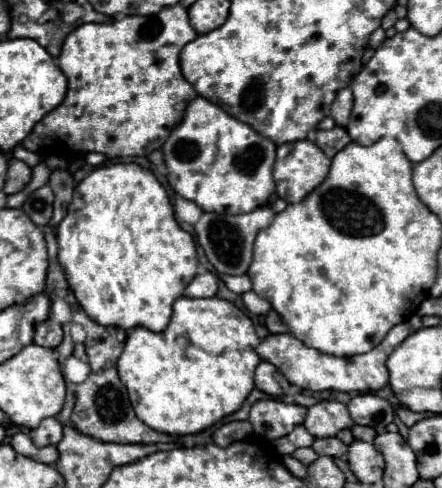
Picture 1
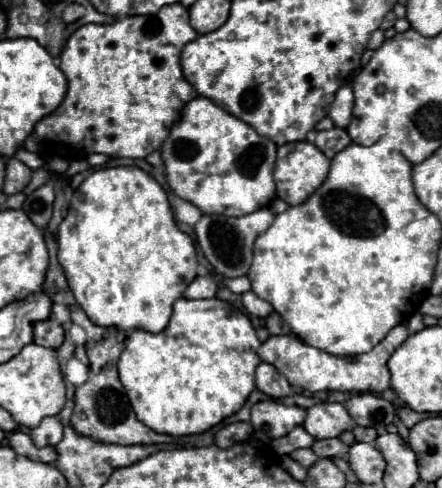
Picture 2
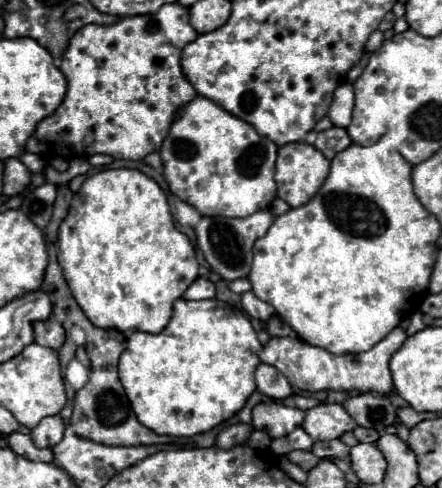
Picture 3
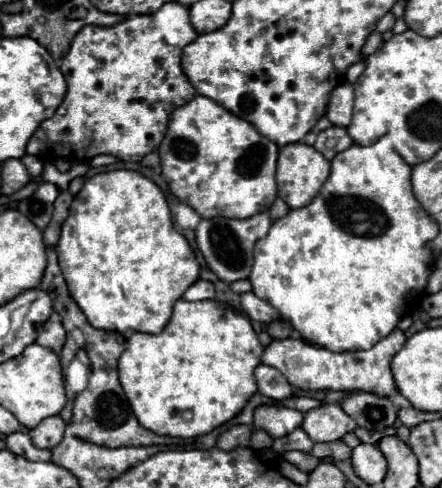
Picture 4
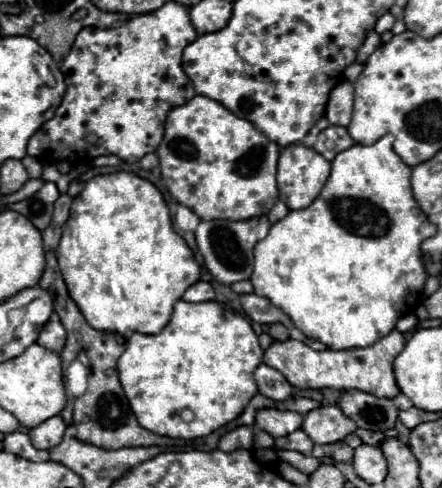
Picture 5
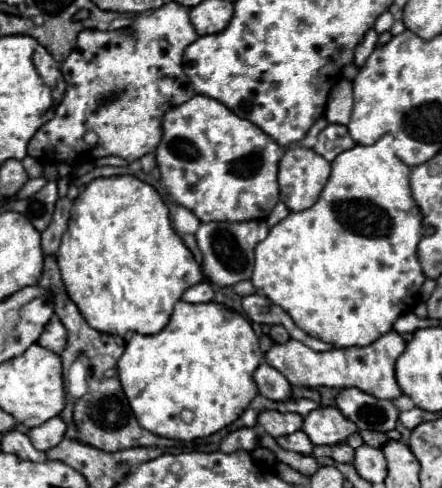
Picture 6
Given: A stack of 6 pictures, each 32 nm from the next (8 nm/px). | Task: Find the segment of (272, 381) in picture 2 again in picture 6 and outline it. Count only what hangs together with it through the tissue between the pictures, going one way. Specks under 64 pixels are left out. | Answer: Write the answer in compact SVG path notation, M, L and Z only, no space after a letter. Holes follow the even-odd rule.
M260 364L254 372L254 382L258 386L258 392L270 400L288 400L290 398L290 384L280 376L280 372L268 364Z

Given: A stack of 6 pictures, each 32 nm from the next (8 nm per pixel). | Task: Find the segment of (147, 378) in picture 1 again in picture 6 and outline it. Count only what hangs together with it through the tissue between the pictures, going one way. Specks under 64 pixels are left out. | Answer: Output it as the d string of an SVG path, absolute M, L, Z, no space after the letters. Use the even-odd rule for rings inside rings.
M178 300L170 322L162 332L152 336L132 334L122 358L118 360L118 376L128 404L144 430L156 436L186 442L212 436L242 416L258 394L252 374L260 366L262 356L264 354L258 348L258 338L246 316L218 302L188 304Z

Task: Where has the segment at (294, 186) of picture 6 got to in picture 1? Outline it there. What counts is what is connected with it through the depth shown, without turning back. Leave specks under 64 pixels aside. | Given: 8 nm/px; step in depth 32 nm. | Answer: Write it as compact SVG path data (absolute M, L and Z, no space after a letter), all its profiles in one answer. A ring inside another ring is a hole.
M310 140L278 146L278 156L274 164L274 182L276 182L278 198L286 200L288 204L302 202L314 188L322 184L328 170L330 170L330 158L326 158L324 152L320 152L320 148L316 148L316 144Z

